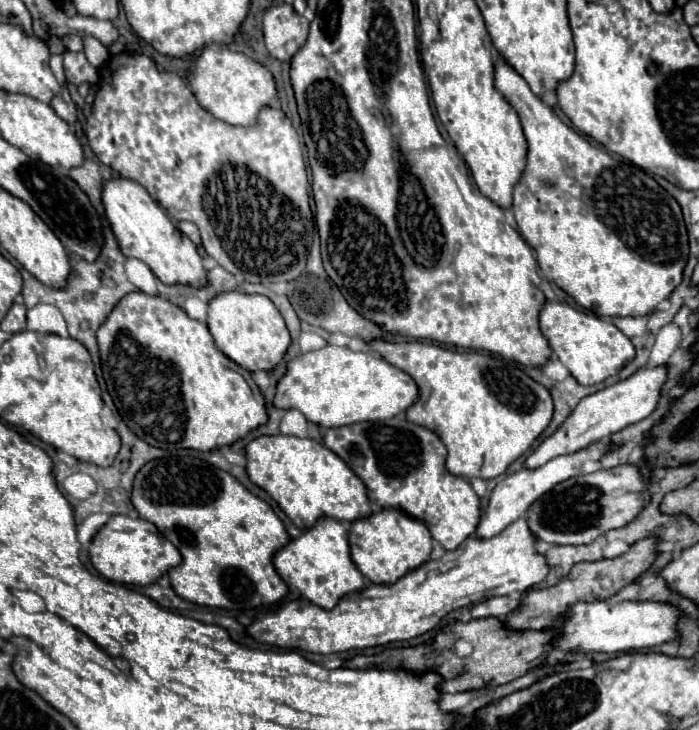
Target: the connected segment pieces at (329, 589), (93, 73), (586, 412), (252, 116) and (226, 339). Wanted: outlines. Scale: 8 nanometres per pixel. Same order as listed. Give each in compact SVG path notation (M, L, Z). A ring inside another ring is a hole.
M332 518L318 520L314 528L280 548L274 554L274 566L288 586L298 588L304 598L324 610L332 610L344 594L364 588L364 576L356 570L356 566L352 566L352 558L348 558L348 532L338 520Z
M66 52L64 54L64 70L66 70L66 80L80 86L82 82L88 84L98 84L98 68L94 68L84 52Z
M664 364L654 366L654 368L644 368L626 380L620 380L596 394L582 398L580 404L574 408L574 412L568 416L568 420L552 436L548 436L536 448L536 452L526 460L526 468L538 468L538 466L546 464L550 458L582 450L592 442L604 440L610 434L616 434L616 432L624 430L626 426L648 418L658 406L658 400L662 396L660 392L662 392L662 386L666 384L666 378L668 378L668 368Z
M216 46L204 48L202 54L194 60L194 70L188 86L208 112L236 126L254 126L260 110L270 106L270 102L278 98L274 76L266 66L258 64L246 54Z
M224 292L216 296L208 304L208 328L214 336L218 350L248 372L274 370L282 362L288 346L292 344L282 314L266 296L260 294Z

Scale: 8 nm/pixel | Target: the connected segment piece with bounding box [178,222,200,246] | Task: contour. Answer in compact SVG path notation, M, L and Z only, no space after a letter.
M178 222L178 228L196 244L200 246L200 234L198 234L198 228L192 224L192 222Z

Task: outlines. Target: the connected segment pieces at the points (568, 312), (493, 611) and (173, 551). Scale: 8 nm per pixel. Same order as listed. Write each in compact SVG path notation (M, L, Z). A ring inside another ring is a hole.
M546 302L540 312L540 330L548 338L550 348L560 362L572 372L580 384L600 384L610 376L616 376L626 362L636 354L630 338L622 334L612 320L602 320L596 314L576 310L564 302Z
M500 596L500 598L490 598L486 602L480 602L472 608L472 618L488 618L488 616L496 616L496 618L506 618L512 610L516 610L520 606L520 596Z
M112 516L110 522L94 536L90 546L92 566L110 582L148 586L154 584L160 576L168 574L174 566L182 562L178 548L164 538L158 528L142 518L132 520L130 516Z

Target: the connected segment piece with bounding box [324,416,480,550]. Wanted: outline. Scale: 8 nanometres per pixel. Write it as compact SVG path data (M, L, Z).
M396 416L380 422L328 428L324 434L324 446L338 454L356 476L362 478L374 506L396 506L424 522L432 538L446 550L456 550L464 538L476 532L476 522L480 522L480 498L468 480L446 470L446 446L432 430L408 422L404 416Z

